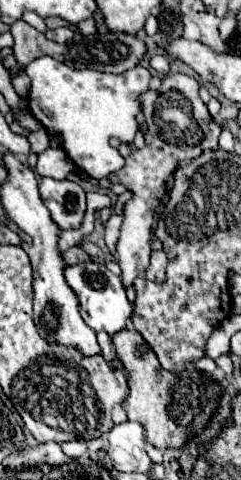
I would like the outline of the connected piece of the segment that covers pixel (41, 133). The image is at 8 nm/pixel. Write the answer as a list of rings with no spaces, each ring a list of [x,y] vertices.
[[[43,127],[37,129],[37,131],[33,131],[33,133],[29,133],[27,139],[31,143],[31,151],[37,153],[37,155],[43,153],[45,149],[49,149],[49,133]]]

